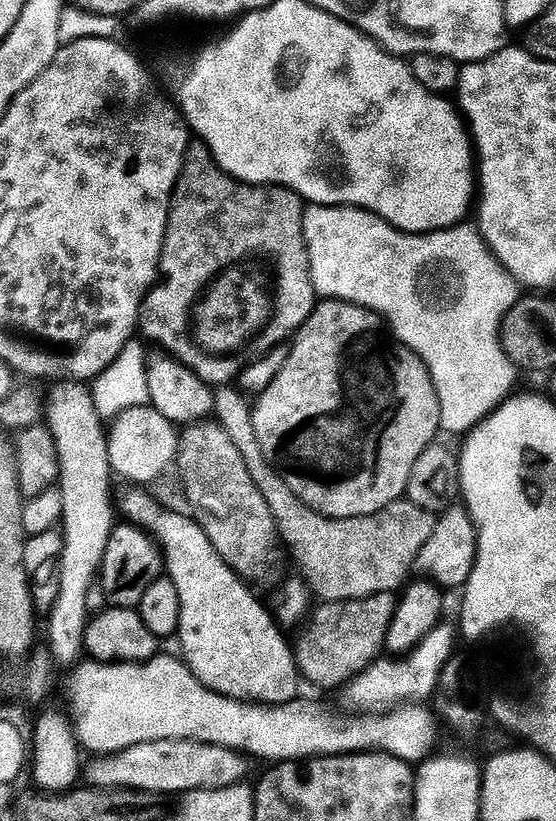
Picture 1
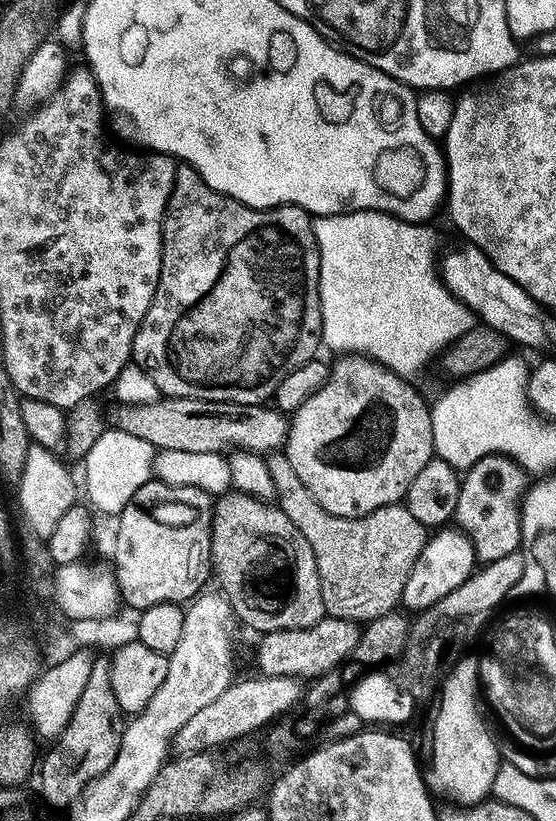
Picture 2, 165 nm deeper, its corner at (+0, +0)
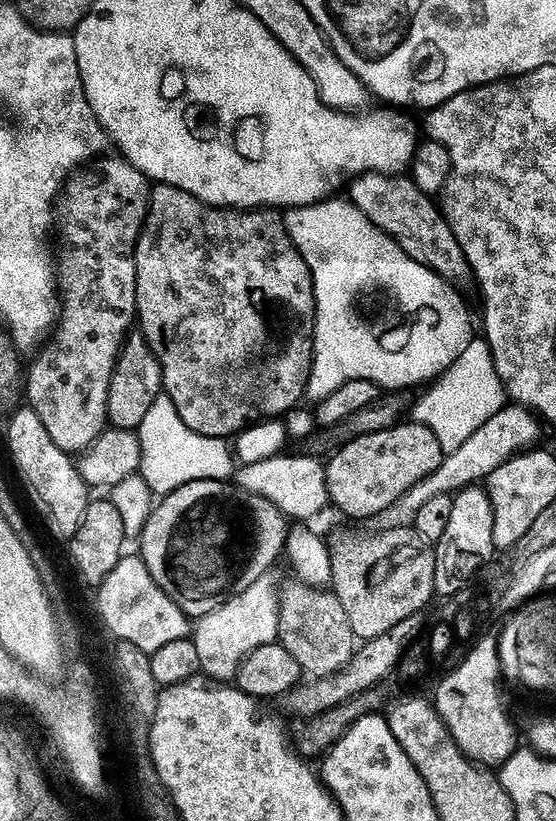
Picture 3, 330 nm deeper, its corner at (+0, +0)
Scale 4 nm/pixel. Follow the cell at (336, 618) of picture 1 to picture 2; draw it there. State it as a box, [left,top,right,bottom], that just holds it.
[256,616,361,682]

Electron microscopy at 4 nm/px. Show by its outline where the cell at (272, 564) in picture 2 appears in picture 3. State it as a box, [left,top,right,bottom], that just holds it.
[277,580,356,677]

